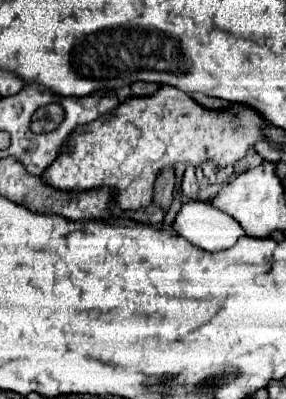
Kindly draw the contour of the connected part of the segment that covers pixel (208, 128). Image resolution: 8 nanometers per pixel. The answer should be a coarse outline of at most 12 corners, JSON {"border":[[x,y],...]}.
{"border":[[178,88],[128,98],[72,136],[44,178],[152,202],[160,168],[234,164],[262,138],[248,106]]}

